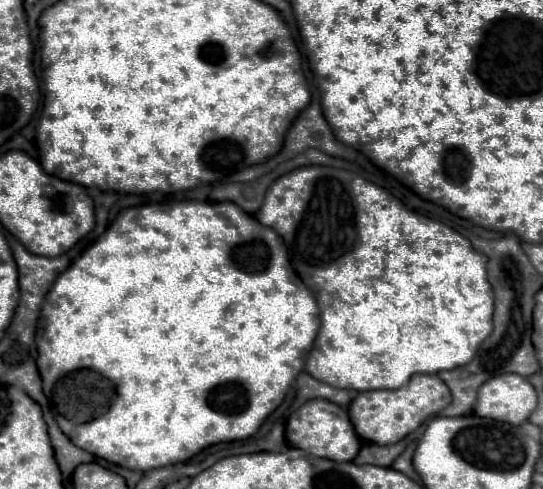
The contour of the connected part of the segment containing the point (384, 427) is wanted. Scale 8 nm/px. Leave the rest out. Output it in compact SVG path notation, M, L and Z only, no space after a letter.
M415 374L407 386L399 390L369 390L361 392L349 404L349 418L361 440L375 442L379 446L395 444L413 432L427 416L435 416L445 406L449 406L451 394L445 382L435 374Z

